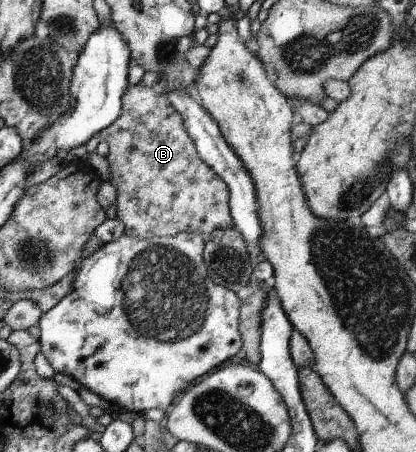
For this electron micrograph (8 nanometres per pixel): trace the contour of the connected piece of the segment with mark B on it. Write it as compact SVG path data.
M130 86L124 95L122 115L100 132L109 145L110 183L116 188L116 218L125 225L124 234L148 238L152 235L173 236L180 232L200 233L208 238L216 229L234 226L226 182L198 155L194 142L184 127L182 115L170 99L156 87Z

